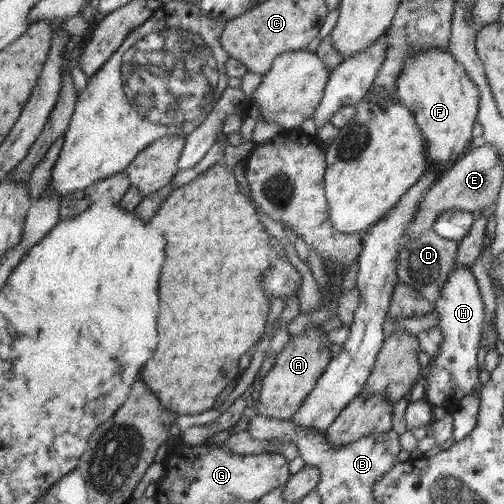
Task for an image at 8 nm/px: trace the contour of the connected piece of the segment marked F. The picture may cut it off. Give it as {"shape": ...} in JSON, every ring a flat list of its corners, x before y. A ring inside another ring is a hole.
{"shape":[[428,47,410,55,396,82,395,94,396,100,412,111,423,134,430,164,444,169,470,148,480,91,449,51]]}

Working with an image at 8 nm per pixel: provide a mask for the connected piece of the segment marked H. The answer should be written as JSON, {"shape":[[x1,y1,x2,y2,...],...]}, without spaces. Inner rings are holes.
{"shape":[[465,266,452,269,434,306,440,319,438,327,442,331,443,341,439,353,432,357,424,371,424,400,432,407,444,406,448,414,453,414,462,398,472,392,480,381,476,354,484,326,484,302,472,270]]}

